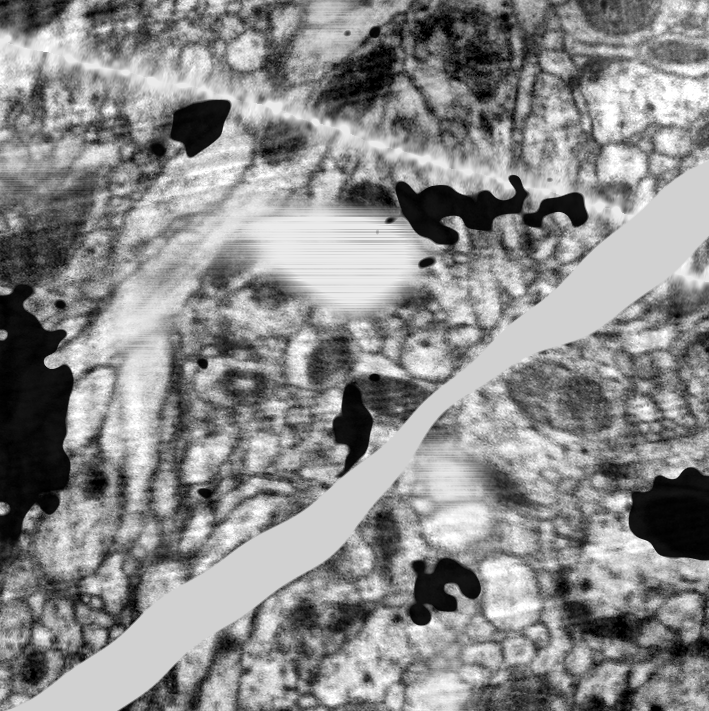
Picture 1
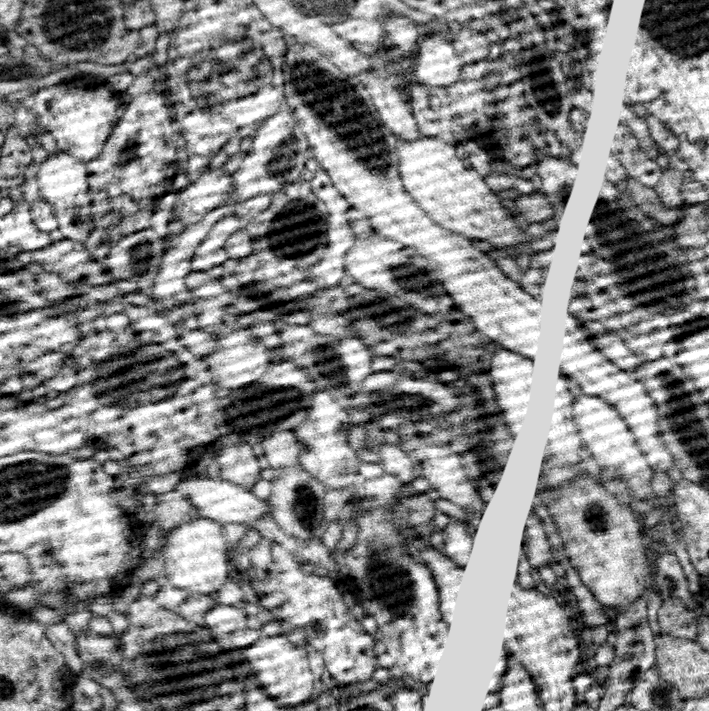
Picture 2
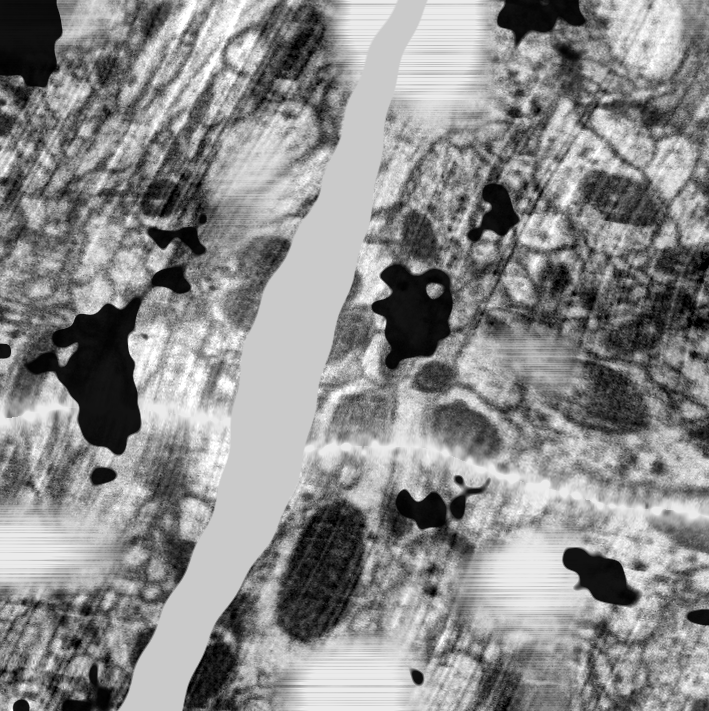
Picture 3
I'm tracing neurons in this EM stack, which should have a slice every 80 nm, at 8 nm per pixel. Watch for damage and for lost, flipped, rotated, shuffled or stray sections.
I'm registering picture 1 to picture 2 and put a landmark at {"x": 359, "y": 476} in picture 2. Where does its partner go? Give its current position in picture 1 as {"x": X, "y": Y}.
{"x": 304, "y": 462}

